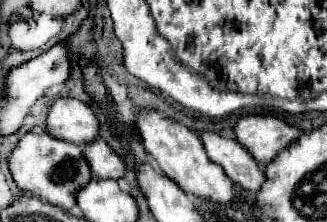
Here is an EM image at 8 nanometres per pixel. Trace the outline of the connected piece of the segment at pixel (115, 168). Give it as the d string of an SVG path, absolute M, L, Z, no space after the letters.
M102 138L94 140L84 150L84 156L90 162L90 168L96 178L100 176L100 178L110 178L110 180L120 180L126 174L124 158L118 156Z

